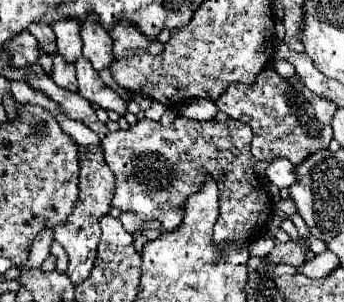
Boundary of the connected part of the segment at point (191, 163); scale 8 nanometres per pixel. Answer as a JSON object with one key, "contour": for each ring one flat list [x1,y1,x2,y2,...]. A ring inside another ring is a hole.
{"contour":[[27,73,27,83,41,93,47,93,51,101,67,113,67,117,83,121,91,131,101,139,101,149,109,169,115,173,115,195,111,205,121,211,133,211,141,219,157,219,165,231,175,231,185,215,185,201,189,195,199,193,205,183,205,177,211,175,219,190,220,212,214,226,215,245,243,245,257,237,269,223,273,215,273,201,267,189,255,175,257,159,251,155,251,127,229,119,229,123,217,121,195,121,187,117,177,117,173,127,165,129,157,121,143,119,127,131,119,129,111,133,103,123,99,123,93,105,61,89,45,73],[259,225,259,229,257,229]]}

